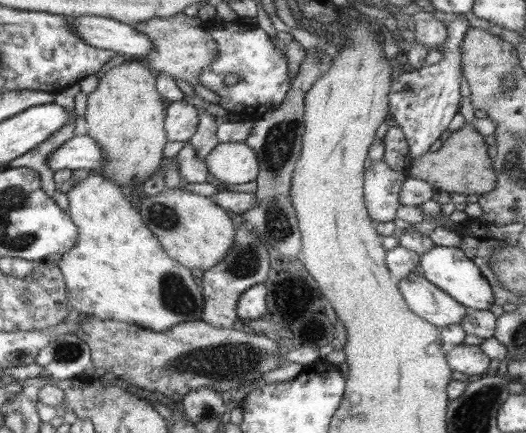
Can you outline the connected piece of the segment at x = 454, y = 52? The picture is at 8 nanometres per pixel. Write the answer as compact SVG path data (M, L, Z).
M451 16L448 37L441 52L443 59L436 64L423 66L419 70L398 71L392 79L389 93L389 119L403 129L410 157L419 158L429 152L431 145L441 138L441 134L449 128L451 120L459 112L461 94L459 87L462 70L460 67L460 42L470 27L467 18Z

